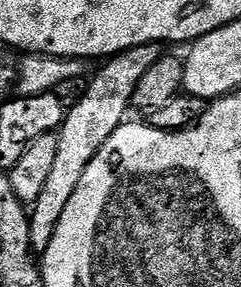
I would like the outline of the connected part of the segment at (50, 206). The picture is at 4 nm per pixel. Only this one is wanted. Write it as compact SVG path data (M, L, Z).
M142 44L110 57L99 66L99 72L90 82L81 100L64 115L63 125L57 134L59 140L56 161L53 162L52 172L44 189L41 190L41 198L37 198L29 212L32 253L42 254L47 251L57 222L65 212L65 206L69 204L69 198L73 196L73 191L76 190L89 162L108 140L109 135L128 119L127 108L132 107L131 95L133 90L137 90L137 82L141 82L142 76L153 67L153 62L157 62L164 54L165 48L162 44Z

